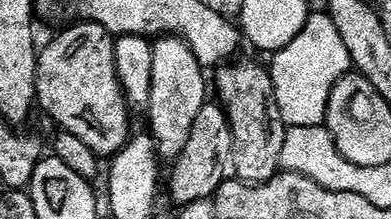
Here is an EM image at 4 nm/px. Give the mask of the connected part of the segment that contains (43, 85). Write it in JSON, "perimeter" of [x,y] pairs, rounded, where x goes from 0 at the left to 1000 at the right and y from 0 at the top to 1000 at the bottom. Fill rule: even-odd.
{"perimeter":[[[205,91],[197,105],[197,119],[159,142],[115,228],[110,215],[100,233],[92,269],[92,457],[100,498],[113,498],[153,571],[151,589],[161,607],[199,621],[199,639],[210,639],[210,658],[220,658],[230,694],[276,731],[312,685],[327,635],[340,626],[335,539],[340,525],[302,365],[289,160],[248,100]]]}

